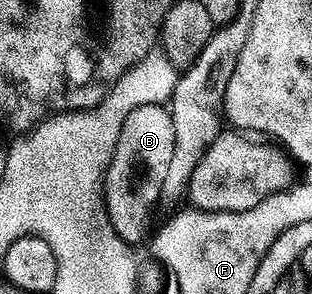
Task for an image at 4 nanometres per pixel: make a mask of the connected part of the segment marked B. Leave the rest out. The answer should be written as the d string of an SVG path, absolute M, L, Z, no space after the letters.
M155 103L142 105L122 121L110 165L104 174L104 204L110 221L118 237L133 245L139 244L144 235L152 205L161 200L160 186L166 177L166 165L170 165L170 157L174 157L174 121L171 114L156 115L156 111Z

